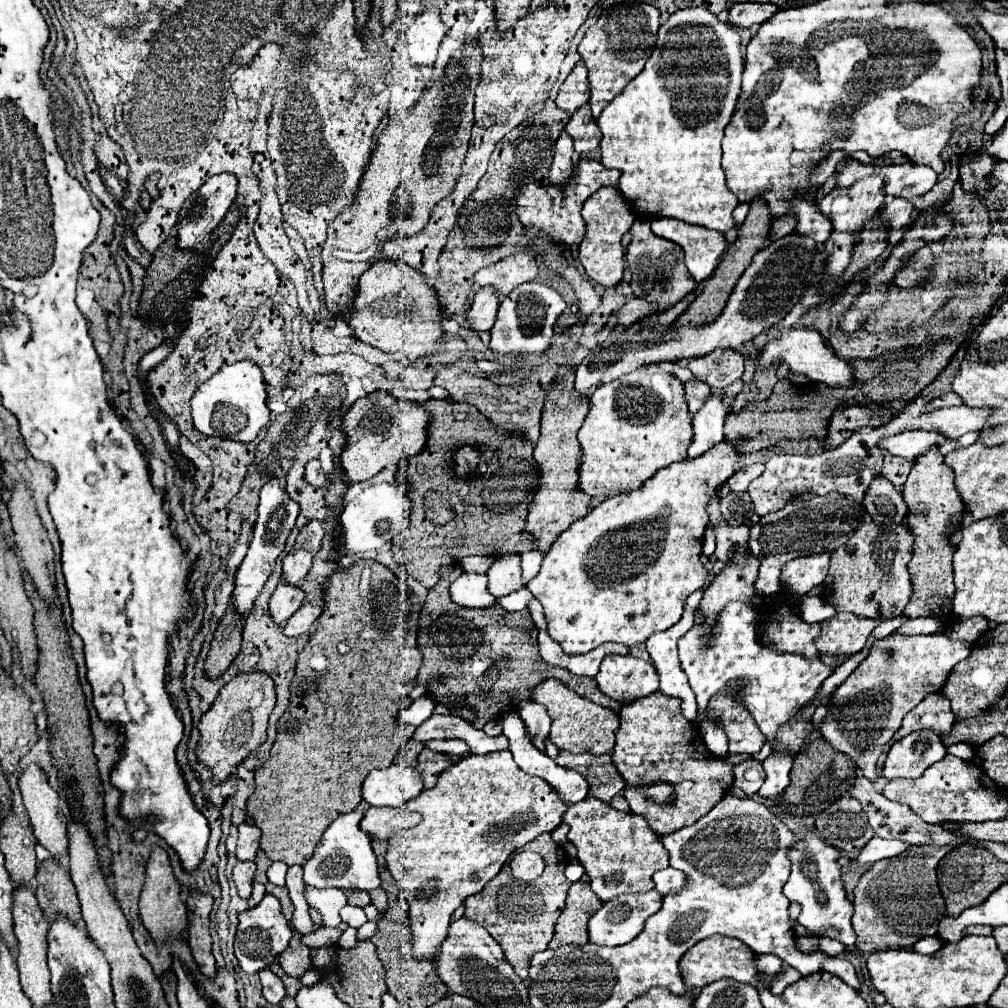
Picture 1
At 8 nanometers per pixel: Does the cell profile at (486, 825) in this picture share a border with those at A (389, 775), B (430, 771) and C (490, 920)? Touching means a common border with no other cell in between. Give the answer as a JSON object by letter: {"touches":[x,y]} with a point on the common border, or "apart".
{"A":{"touches":[413,797]},"B":{"touches":[439,775]},"C":{"touches":[486,884]}}

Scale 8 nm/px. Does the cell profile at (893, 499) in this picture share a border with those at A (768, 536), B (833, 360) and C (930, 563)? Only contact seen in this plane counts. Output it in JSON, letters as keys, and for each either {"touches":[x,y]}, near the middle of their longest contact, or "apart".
{"A":{"touches":[864,508]},"B":"apart","C":{"touches":[905,504]}}

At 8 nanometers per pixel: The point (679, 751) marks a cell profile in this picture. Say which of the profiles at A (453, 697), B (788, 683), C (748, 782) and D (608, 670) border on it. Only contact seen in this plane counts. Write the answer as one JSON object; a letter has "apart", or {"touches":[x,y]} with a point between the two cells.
{"A":"apart","B":{"touches":[705,744]},"C":{"touches":[733,776]},"D":{"touches":[640,697]}}

